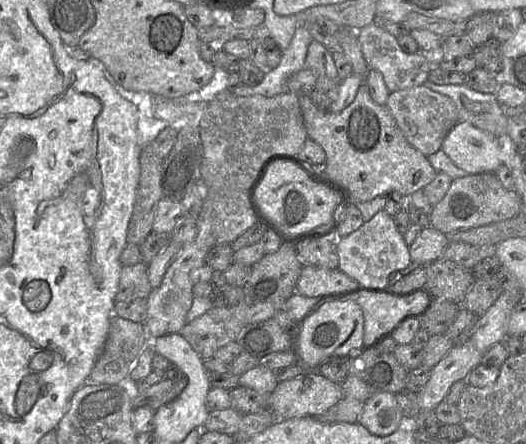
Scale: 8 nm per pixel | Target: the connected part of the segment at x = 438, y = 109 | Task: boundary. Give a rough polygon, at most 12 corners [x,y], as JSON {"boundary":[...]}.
{"boundary":[[425,85],[386,106],[426,157],[459,122],[454,102]]}

